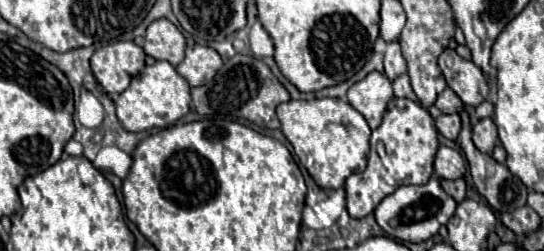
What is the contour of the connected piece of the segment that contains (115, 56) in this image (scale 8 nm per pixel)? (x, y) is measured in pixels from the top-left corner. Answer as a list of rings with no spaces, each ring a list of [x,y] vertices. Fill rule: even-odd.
[[[114,42],[94,52],[90,64],[98,84],[108,94],[124,92],[132,76],[144,70],[146,54],[134,42]]]

